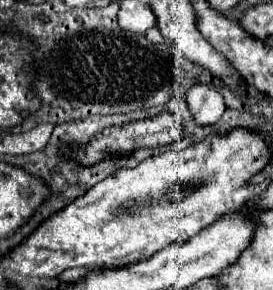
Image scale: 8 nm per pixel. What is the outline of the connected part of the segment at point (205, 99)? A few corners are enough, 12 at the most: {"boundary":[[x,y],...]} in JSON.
{"boundary":[[210,85],[186,93],[198,125],[214,125],[226,111],[222,95]]}

